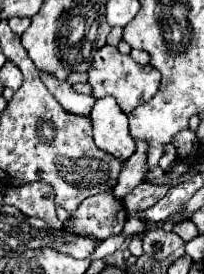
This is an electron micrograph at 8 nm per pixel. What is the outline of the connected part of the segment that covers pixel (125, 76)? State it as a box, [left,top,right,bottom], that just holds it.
[87,46,161,114]

